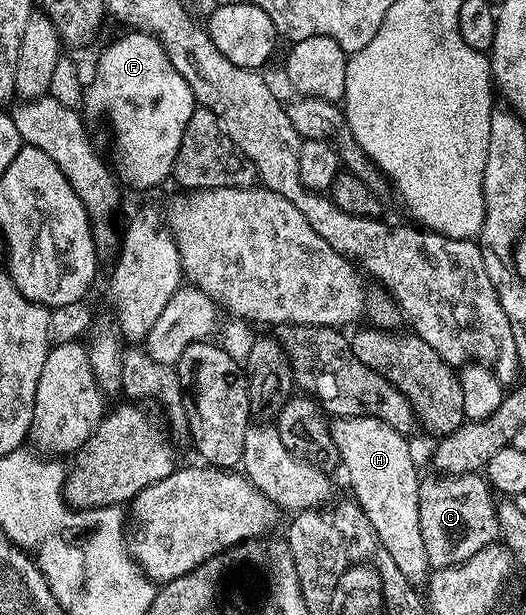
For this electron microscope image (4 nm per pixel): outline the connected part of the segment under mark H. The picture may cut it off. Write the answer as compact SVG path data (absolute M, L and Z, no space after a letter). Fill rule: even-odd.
M337 417L330 426L342 468L347 468L351 489L355 492L353 500L365 511L369 523L373 523L373 531L377 531L381 543L385 543L385 551L393 555L393 563L397 563L401 575L405 575L411 585L426 586L432 568L421 539L421 476L415 470L415 457L407 442L410 440L376 417Z

